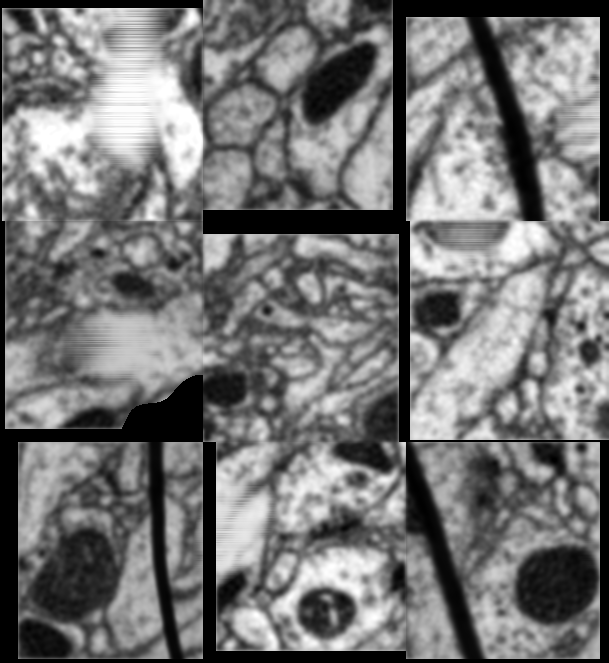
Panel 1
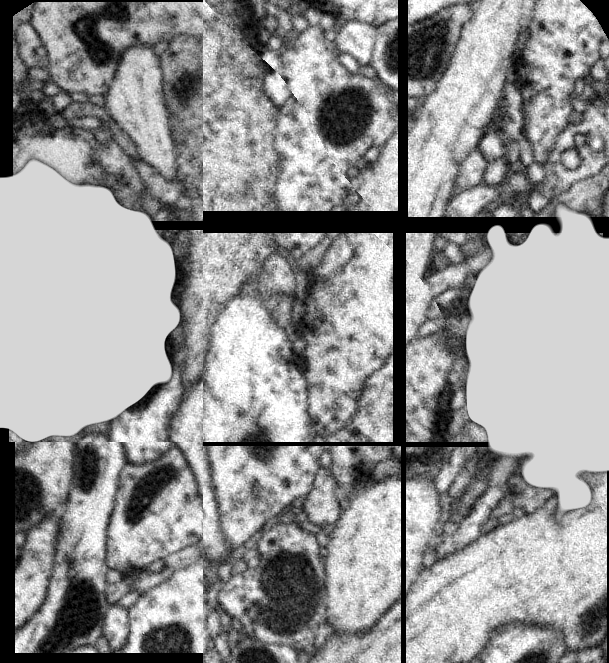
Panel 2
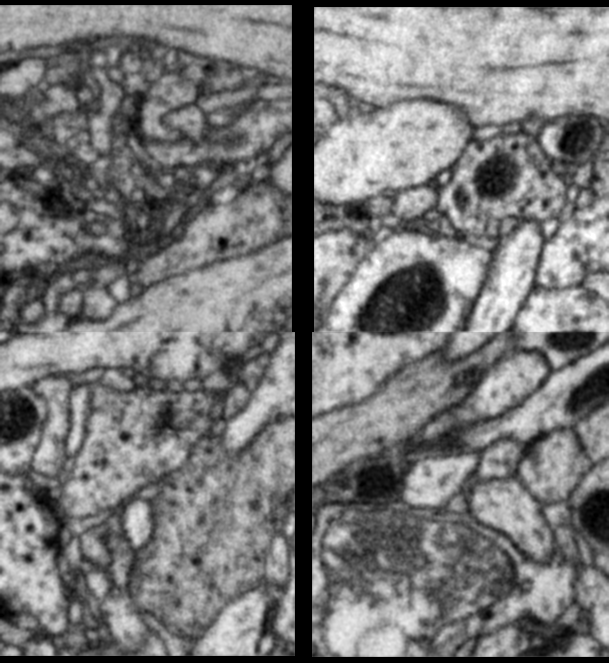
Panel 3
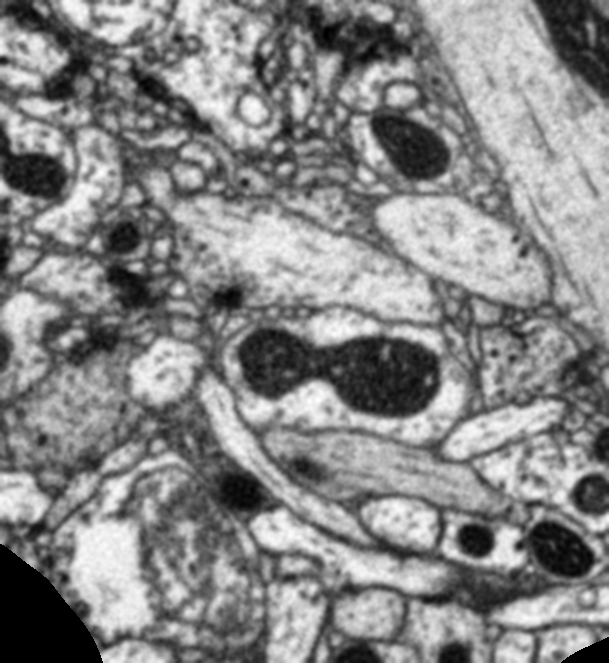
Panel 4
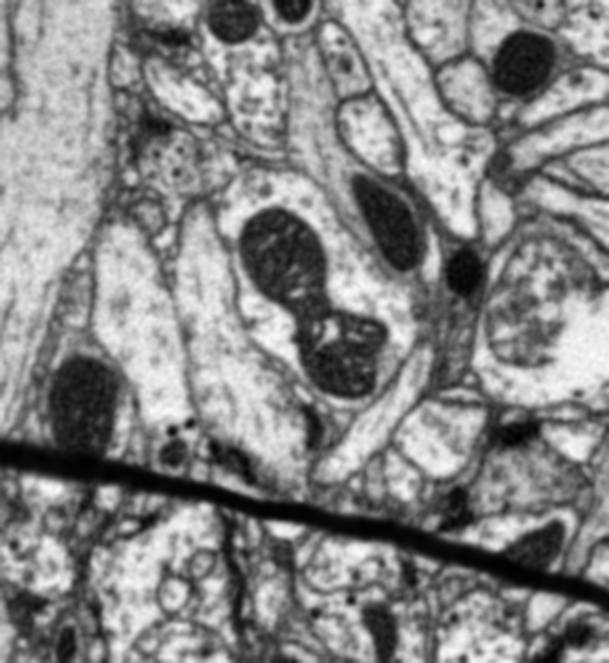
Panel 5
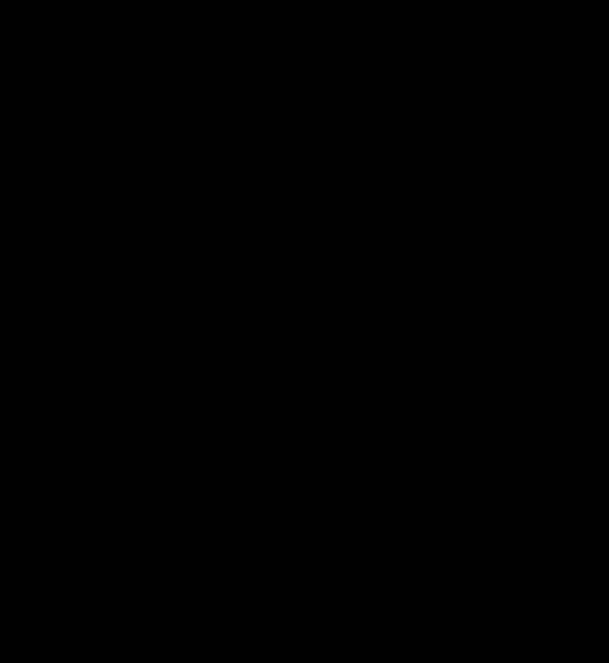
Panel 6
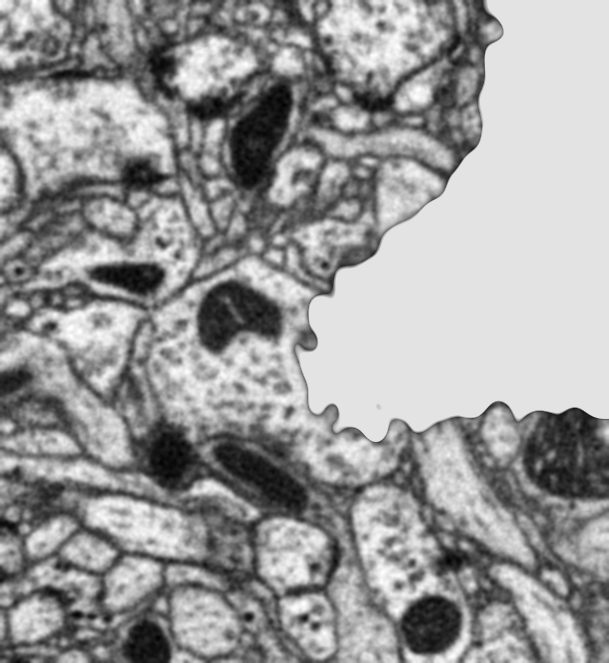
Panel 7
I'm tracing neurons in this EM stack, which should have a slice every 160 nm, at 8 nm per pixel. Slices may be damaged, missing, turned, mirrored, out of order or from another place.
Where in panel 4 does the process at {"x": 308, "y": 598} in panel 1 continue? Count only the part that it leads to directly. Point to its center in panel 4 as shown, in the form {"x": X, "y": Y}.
{"x": 581, "y": 485}

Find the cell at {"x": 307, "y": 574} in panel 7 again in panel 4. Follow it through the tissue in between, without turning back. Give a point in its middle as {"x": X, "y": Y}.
{"x": 412, "y": 524}

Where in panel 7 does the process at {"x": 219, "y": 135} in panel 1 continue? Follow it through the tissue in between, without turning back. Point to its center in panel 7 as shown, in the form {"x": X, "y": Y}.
{"x": 202, "y": 621}

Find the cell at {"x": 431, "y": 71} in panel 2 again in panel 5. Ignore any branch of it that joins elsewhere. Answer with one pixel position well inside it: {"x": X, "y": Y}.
{"x": 388, "y": 639}

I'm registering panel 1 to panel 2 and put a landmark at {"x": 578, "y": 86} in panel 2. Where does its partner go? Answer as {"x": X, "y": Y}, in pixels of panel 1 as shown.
{"x": 608, "y": 355}

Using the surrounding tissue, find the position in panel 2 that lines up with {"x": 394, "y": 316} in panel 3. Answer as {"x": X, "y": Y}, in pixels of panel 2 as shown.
{"x": 258, "y": 424}

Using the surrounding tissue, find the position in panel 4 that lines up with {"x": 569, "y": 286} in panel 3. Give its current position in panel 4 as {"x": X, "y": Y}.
{"x": 513, "y": 489}

